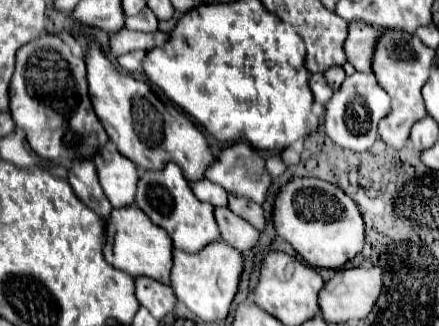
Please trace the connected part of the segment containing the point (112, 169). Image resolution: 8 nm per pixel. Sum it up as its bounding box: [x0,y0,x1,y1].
[93,147,139,209]

